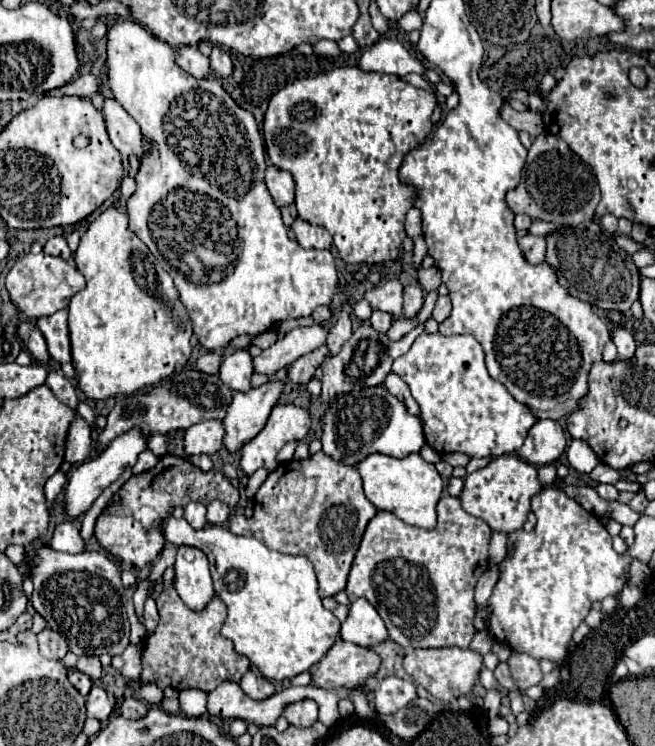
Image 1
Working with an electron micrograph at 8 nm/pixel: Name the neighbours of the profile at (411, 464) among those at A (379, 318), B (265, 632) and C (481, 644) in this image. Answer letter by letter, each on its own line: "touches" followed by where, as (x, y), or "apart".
A: apart
B: apart
C: apart

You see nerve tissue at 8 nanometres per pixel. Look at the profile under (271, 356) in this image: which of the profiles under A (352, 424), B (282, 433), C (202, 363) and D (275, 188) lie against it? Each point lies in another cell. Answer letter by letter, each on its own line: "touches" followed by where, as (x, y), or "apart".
A: apart
B: apart
C: apart
D: apart

